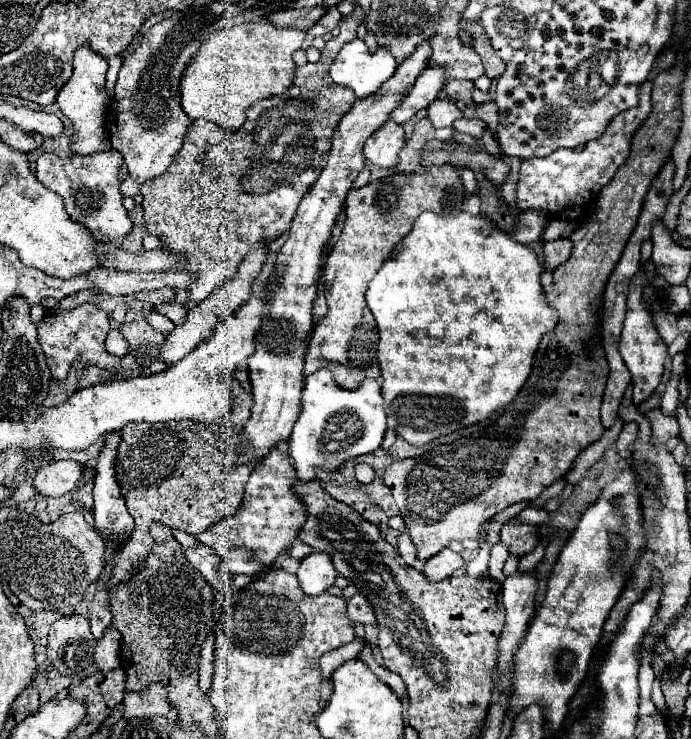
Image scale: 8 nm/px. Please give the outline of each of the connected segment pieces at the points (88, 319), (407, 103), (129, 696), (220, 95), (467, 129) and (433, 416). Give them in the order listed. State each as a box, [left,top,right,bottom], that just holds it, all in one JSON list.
[[37,303,119,379],[391,67,445,123],[121,683,171,719],[179,25,305,133],[453,119,485,139],[367,211,557,447]]

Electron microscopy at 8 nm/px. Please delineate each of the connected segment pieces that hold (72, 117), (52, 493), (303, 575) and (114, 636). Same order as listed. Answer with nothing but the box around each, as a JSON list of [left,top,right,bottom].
[[57,45,111,155],[33,461,83,497],[297,553,339,597],[95,627,122,671]]

